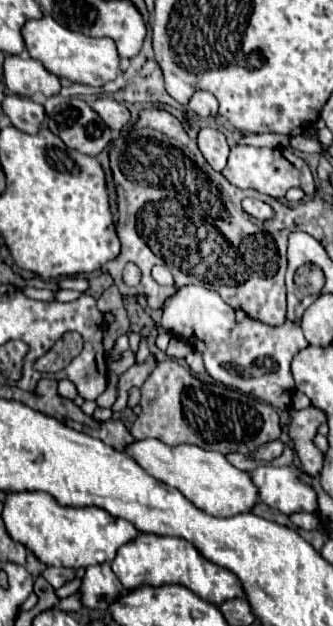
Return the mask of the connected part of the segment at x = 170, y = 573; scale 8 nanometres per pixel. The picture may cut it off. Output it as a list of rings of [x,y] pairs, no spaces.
[[[139,534],[135,540],[131,540],[129,544],[119,548],[119,554],[111,562],[111,566],[113,566],[113,572],[117,574],[117,578],[121,580],[123,588],[127,588],[127,590],[133,590],[141,584],[151,584],[151,586],[183,584],[189,590],[193,590],[199,598],[203,598],[215,606],[219,606],[225,600],[245,596],[241,582],[233,572],[205,560],[195,550],[195,546],[183,538]]]

